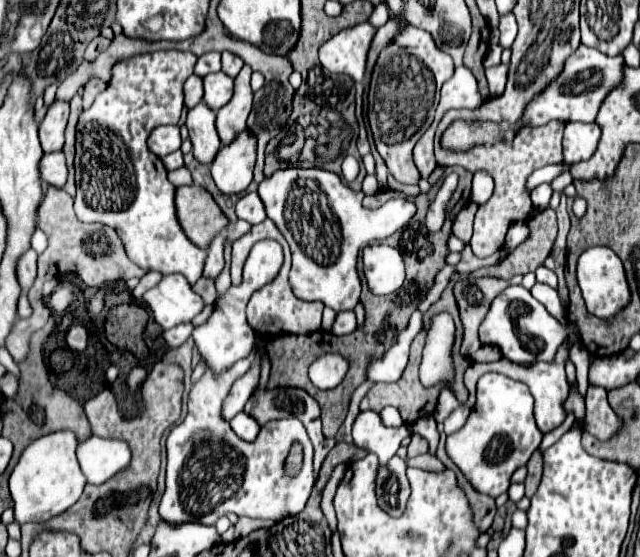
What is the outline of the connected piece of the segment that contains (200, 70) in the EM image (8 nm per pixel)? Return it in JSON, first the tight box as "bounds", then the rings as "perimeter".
{"bounds":[195,52,221,76],"perimeter":[[[207,52],[203,56],[199,56],[197,64],[195,64],[195,74],[197,76],[207,76],[211,72],[219,72],[221,70],[221,54],[219,52]]]}

